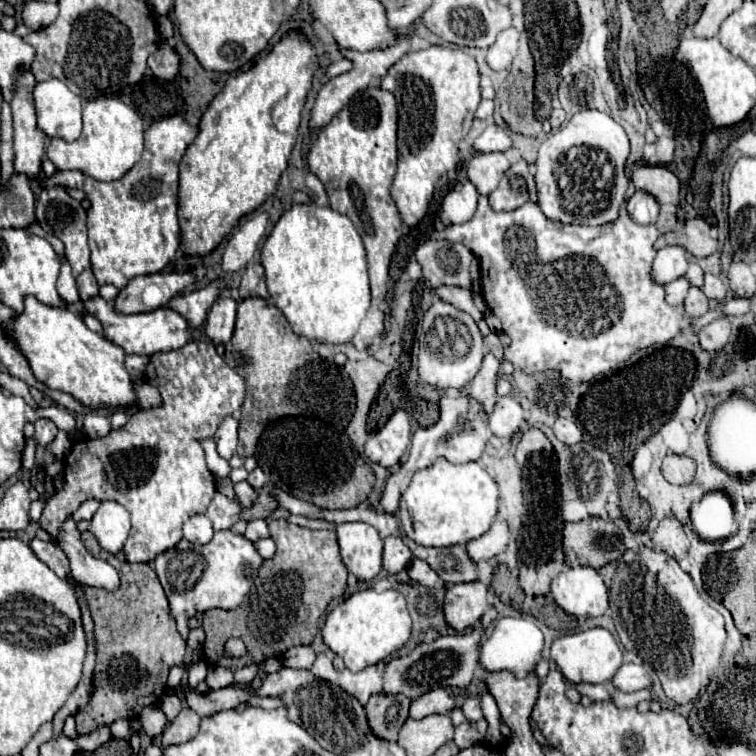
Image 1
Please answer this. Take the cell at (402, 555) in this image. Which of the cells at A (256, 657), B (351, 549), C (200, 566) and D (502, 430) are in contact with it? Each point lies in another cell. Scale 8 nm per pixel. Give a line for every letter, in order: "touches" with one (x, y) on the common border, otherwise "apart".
A: apart
B: touches (382, 553)
C: apart
D: apart

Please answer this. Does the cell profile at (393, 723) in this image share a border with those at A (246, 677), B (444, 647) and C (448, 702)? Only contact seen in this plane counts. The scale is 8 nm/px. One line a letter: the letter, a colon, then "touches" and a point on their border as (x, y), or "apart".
A: apart
B: touches (397, 694)
C: touches (409, 707)

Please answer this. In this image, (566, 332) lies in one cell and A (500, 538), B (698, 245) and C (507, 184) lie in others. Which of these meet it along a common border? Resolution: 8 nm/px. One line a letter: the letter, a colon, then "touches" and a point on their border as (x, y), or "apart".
A: apart
B: touches (654, 242)
C: touches (504, 211)

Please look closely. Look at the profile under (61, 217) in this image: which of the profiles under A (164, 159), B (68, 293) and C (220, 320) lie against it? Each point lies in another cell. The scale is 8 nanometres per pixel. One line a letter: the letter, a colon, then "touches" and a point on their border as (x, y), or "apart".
A: touches (87, 238)
B: touches (71, 268)
C: apart

